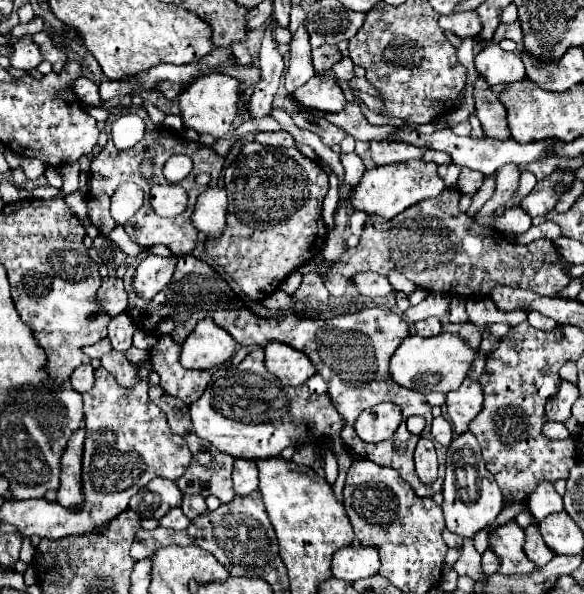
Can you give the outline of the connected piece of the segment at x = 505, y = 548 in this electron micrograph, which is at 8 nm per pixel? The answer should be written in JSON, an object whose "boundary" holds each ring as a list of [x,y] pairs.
{"boundary":[[[515,521],[497,527],[495,533],[491,535],[489,545],[501,559],[499,571],[503,575],[517,575],[517,573],[529,575],[537,569],[537,565],[525,557],[523,541],[525,541],[525,533]]]}

